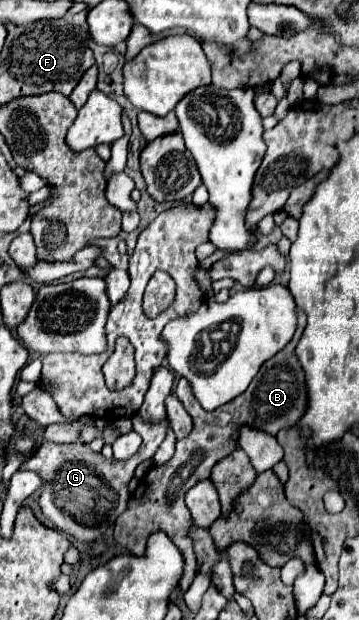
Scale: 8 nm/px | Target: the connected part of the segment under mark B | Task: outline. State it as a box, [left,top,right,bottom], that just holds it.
[114,309,306,591]

